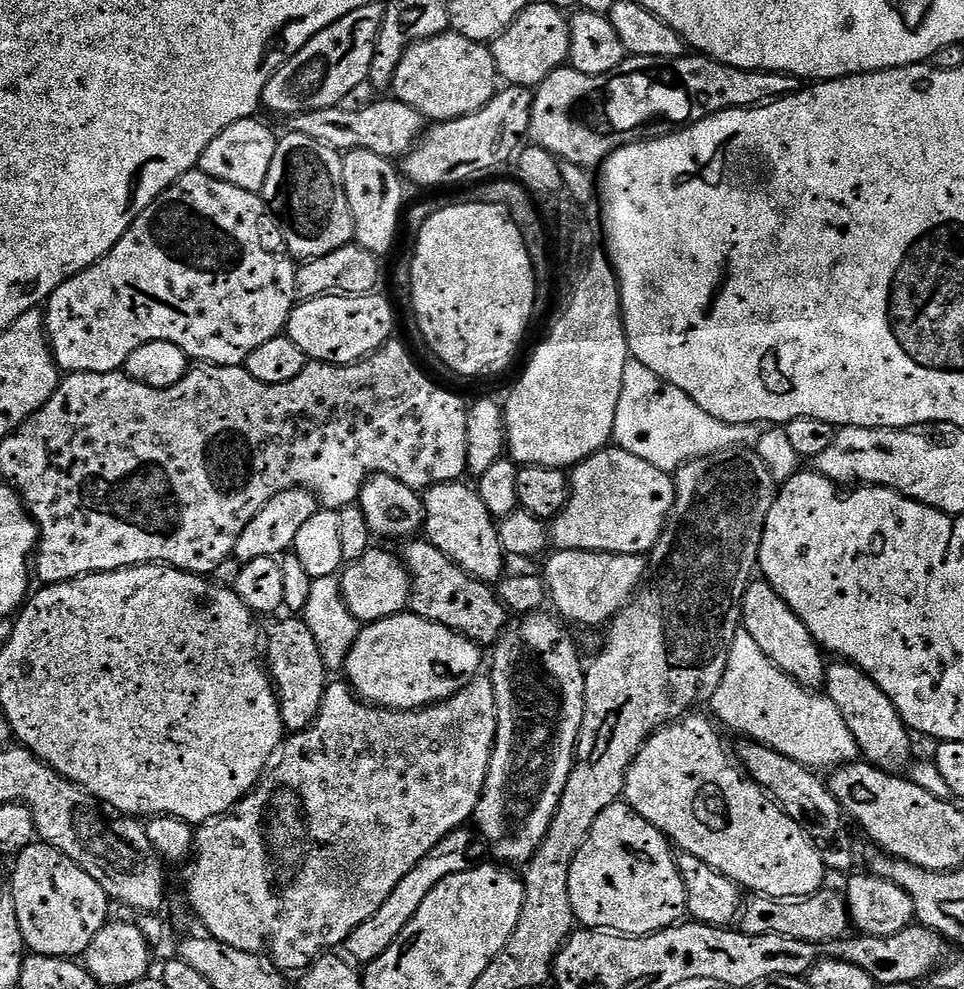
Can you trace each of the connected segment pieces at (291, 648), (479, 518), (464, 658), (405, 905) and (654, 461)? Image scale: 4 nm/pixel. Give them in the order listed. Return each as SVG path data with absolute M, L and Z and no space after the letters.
M303 618L280 620L266 632L266 667L280 698L280 713L289 733L306 730L316 721L324 692L330 683L330 669L324 664L318 643Z
M464 482L455 484L436 484L427 489L422 496L424 502L423 535L428 543L441 548L460 568L479 580L496 582L505 575L506 553L500 540L497 521L486 510L479 491L467 488Z
M415 614L391 616L385 620L376 620L373 624L365 624L349 650L348 660L343 671L348 672L347 683L361 700L382 708L426 708L437 704L470 686L470 682L481 675L481 645L460 636L441 624L435 624Z
M461 830L442 838L442 842L438 842L438 846L434 850L430 850L430 854L426 854L426 858L422 858L422 862L418 862L418 866L414 866L414 870L410 870L410 874L406 874L406 878L402 878L402 882L398 882L398 886L394 886L394 894L390 894L390 898L386 898L386 902L382 902L378 914L374 914L374 918L366 918L366 922L362 922L362 926L358 926L358 930L354 930L350 934L350 938L346 942L346 949L348 948L349 952L347 955L357 965L367 966L382 954L386 954L386 950L390 950L390 946L398 938L398 934L402 934L402 930L406 930L410 918L414 918L414 914L418 914L418 906L422 906L422 901L428 897L430 890L434 890L434 886L438 886L438 882L459 872L468 871L470 867L468 851L472 848L473 836L473 833L469 832Z
M631 358L626 362L626 371L622 373L622 394L618 398L618 406L614 414L614 430L612 440L615 447L626 450L626 454L634 454L634 458L642 458L642 462L650 462L650 466L658 466L658 470L675 474L684 464L698 458L706 458L710 454L718 454L731 448L756 448L759 445L760 424L731 424L706 414L698 402L694 402L678 386L670 386L668 380L658 378L654 370L646 370L642 362Z

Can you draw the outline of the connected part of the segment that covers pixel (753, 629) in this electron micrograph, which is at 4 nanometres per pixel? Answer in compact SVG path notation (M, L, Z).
M763 578L749 584L746 590L742 628L750 634L750 638L754 638L754 642L758 642L762 654L766 654L766 658L770 658L778 670L794 678L804 688L823 689L826 656L820 643L812 637L810 630L806 630L806 626L802 626L802 618L798 618L798 614L786 606L783 598Z

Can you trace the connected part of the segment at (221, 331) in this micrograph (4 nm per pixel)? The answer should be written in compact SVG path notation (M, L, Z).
M193 170L186 173L182 178L178 178L174 183L166 189L159 198L155 200L150 206L146 206L146 210L142 210L142 214L138 214L138 218L132 221L132 225L126 230L126 234L118 241L101 258L98 263L92 264L86 270L82 270L78 274L74 274L66 282L62 282L62 286L58 286L54 290L54 294L48 297L46 301L46 327L48 330L48 339L52 345L52 357L56 359L56 364L59 366L61 373L67 374L69 372L118 372L123 369L124 363L130 358L130 354L134 354L134 350L138 350L138 346L146 346L146 342L174 342L174 346L178 346L188 355L189 361L199 362L202 364L220 364L224 368L234 368L243 365L251 352L258 350L258 346L262 346L262 342L270 342L270 338L281 335L287 329L288 319L292 313L292 309L298 303L296 295L296 270L297 265L294 263L291 255L285 254L283 251L271 252L268 249L268 244L264 241L264 212L266 216L266 205L259 195L250 190L242 190L242 186L230 186L230 182L222 182L210 178L205 172Z

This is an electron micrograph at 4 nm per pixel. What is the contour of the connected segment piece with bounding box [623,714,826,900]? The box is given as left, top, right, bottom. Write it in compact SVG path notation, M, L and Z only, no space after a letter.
M689 714L683 720L677 720L676 723L668 725L667 728L660 729L644 743L642 750L636 755L634 762L628 768L623 799L635 812L642 814L642 818L646 818L646 822L650 822L659 832L664 833L679 851L694 854L694 858L702 858L702 862L706 862L706 866L718 870L723 876L730 878L734 883L740 885L741 889L747 890L749 893L772 896L776 900L799 900L821 891L825 887L824 875L826 875L826 869L815 843L804 833L804 828L798 826L798 822L794 822L794 818L790 818L782 811L780 805L768 795L765 788L753 782L746 775L744 769L734 759L730 748L724 745L724 740L720 737L721 729L707 715L705 715L706 717L696 715Z

